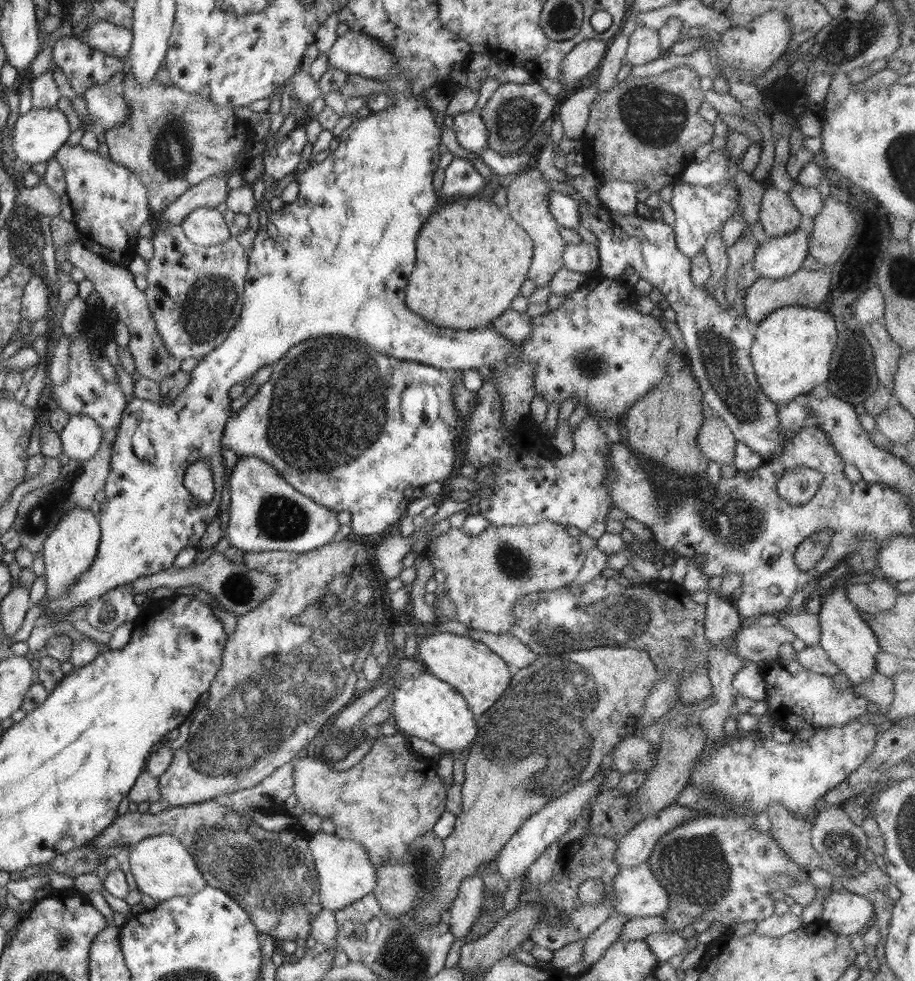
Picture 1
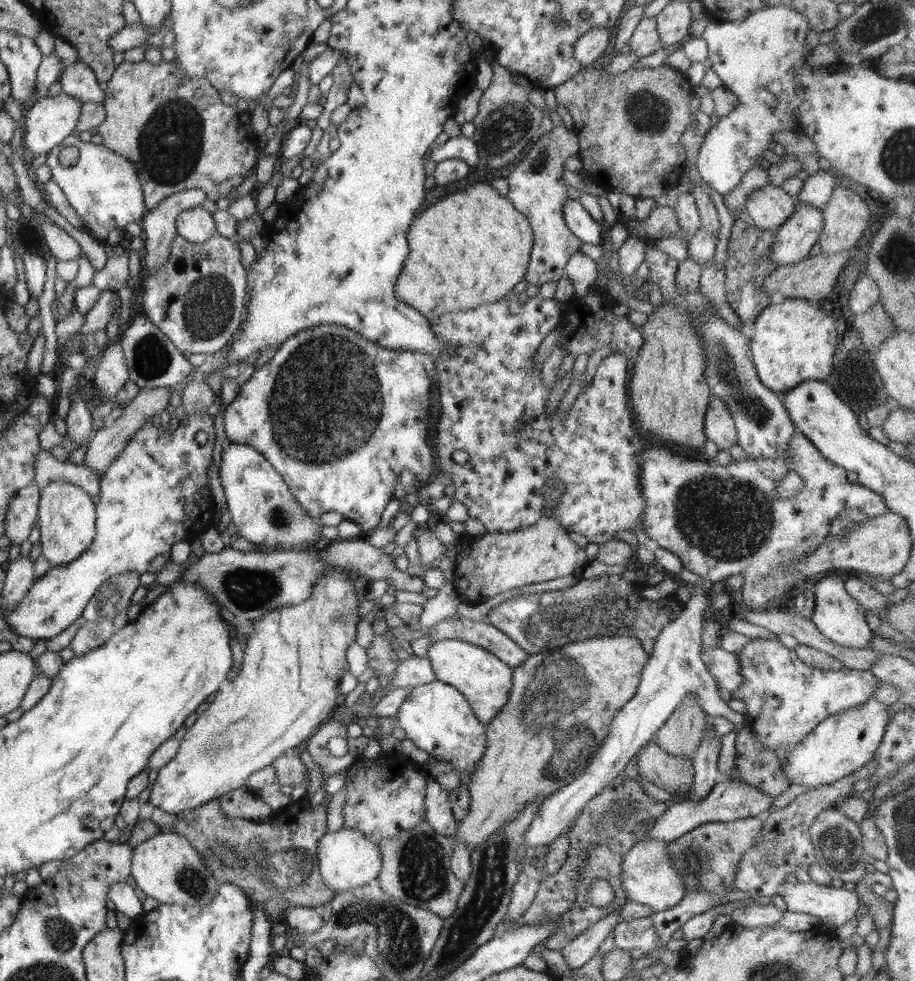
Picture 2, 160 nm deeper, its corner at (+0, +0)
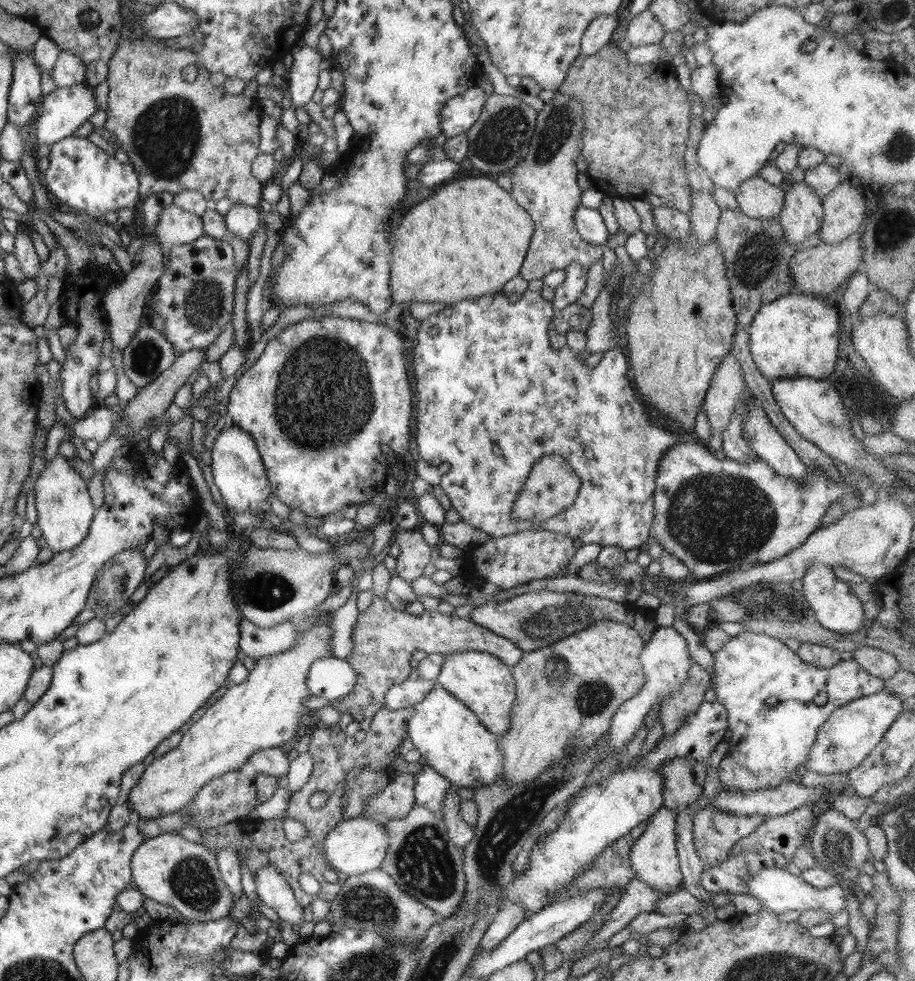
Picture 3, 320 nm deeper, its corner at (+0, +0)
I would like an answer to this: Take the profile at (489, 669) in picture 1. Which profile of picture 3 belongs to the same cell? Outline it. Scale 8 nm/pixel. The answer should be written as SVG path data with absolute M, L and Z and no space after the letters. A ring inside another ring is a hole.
M463 651L444 655L444 665L437 682L460 702L475 712L478 720L498 738L508 732L511 721L511 708L516 698L515 680L511 669L496 656L486 652Z

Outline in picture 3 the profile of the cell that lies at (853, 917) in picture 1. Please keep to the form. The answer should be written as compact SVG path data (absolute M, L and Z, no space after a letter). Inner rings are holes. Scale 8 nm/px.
M785 867L763 868L752 873L745 880L749 894L757 898L764 909L773 913L797 910L800 913L810 909L822 909L829 915L836 914L846 908L847 891L845 885L836 884L828 888L814 888L801 876L790 874Z

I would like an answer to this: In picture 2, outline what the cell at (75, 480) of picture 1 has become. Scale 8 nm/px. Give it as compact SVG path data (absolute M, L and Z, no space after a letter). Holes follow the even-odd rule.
M156 387L151 389L140 389L136 396L123 408L123 414L117 419L109 419L108 423L100 428L94 438L89 442L85 455L86 466L89 466L98 476L112 464L112 461L120 454L128 441L140 430L149 416L160 414L164 410L171 410L169 399L171 388Z

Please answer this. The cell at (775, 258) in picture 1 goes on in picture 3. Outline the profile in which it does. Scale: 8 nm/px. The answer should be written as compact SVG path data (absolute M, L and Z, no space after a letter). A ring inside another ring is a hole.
M792 181L792 187L785 192L778 219L787 241L797 248L805 247L810 236L820 230L825 215L821 199L804 182Z

